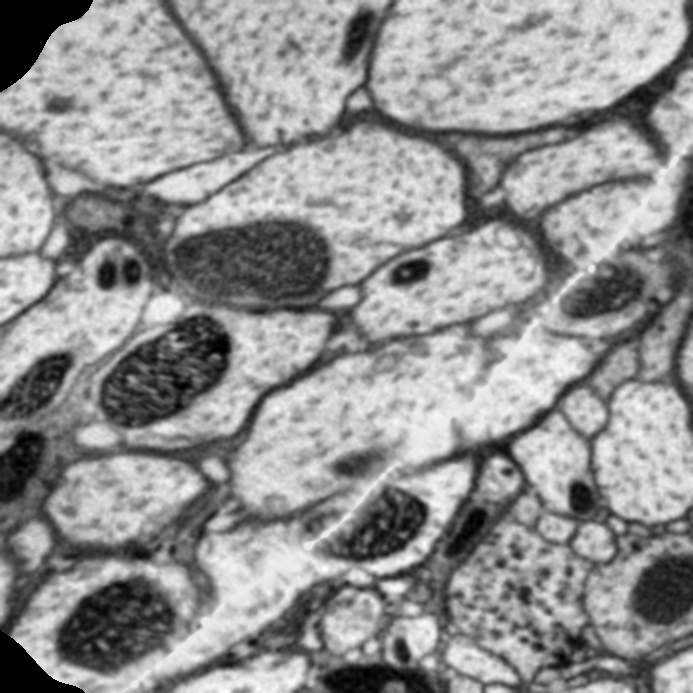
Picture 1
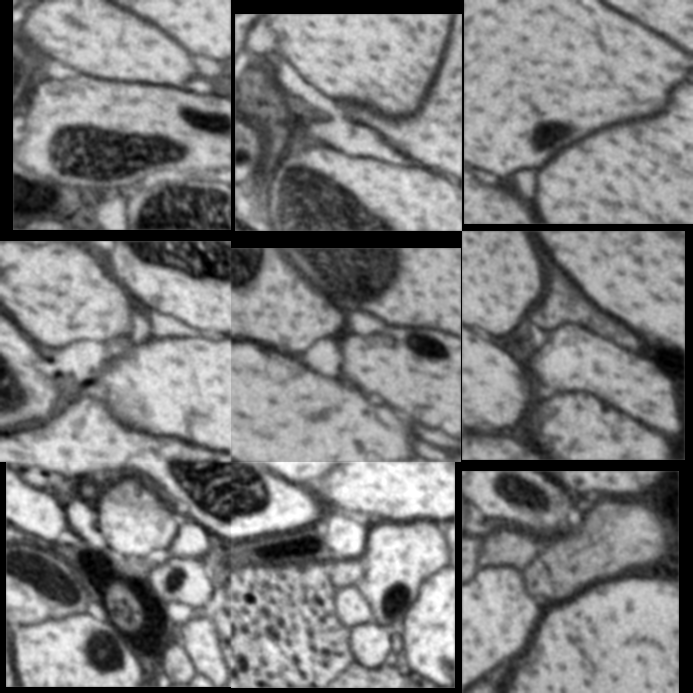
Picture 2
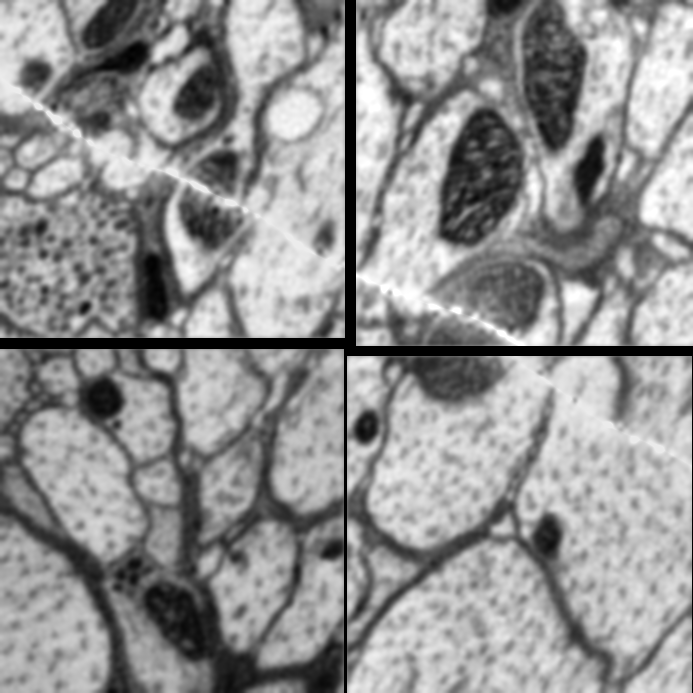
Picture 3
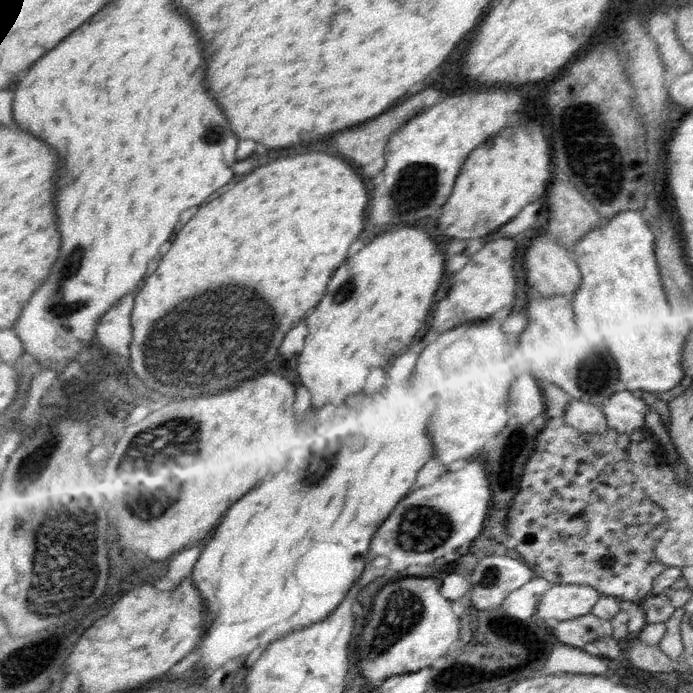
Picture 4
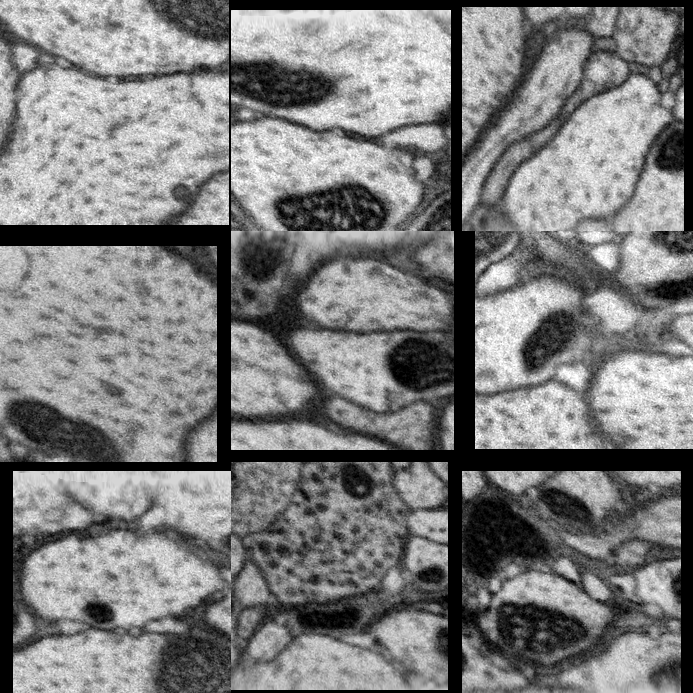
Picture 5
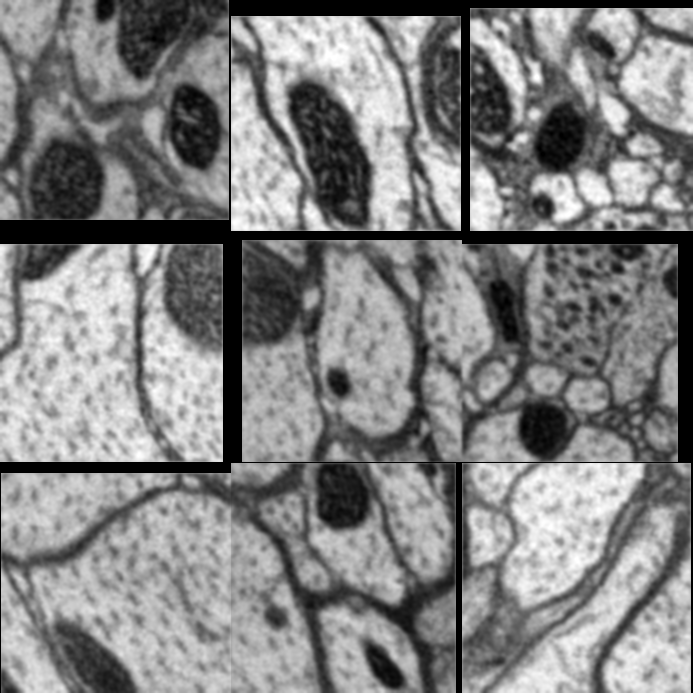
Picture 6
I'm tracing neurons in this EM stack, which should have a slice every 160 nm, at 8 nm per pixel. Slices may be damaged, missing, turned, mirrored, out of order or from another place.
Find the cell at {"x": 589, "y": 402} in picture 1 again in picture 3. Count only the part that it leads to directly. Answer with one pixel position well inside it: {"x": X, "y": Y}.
{"x": 160, "y": 483}

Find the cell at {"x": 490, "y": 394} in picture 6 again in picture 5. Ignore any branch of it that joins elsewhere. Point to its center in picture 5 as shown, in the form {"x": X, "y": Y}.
{"x": 267, "y": 642}

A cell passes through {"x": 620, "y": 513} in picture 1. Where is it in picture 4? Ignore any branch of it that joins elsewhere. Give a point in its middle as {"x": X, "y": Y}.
{"x": 621, "y": 312}

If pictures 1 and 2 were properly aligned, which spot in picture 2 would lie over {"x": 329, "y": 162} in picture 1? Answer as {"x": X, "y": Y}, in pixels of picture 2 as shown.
{"x": 475, "y": 199}

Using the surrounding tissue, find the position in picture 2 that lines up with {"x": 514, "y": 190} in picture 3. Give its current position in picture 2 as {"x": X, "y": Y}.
{"x": 199, "y": 188}

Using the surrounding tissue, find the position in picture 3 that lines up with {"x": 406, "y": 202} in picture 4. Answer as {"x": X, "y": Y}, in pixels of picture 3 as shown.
{"x": 339, "y": 512}

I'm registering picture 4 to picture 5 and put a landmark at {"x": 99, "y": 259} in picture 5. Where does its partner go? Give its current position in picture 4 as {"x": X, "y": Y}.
{"x": 370, "y": 76}

